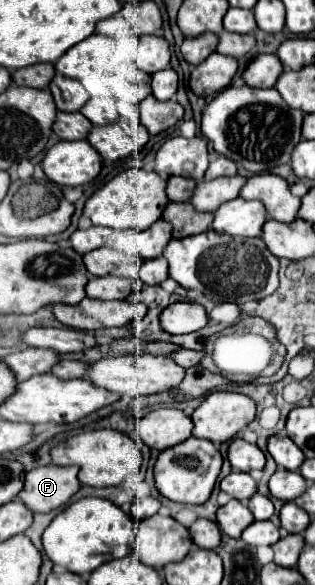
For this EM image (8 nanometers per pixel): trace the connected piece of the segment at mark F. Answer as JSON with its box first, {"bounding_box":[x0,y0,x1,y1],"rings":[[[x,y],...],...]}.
{"bounding_box":[18,465,80,513],"rings":[[[46,465],[26,473],[24,489],[18,493],[20,501],[34,513],[48,513],[62,507],[80,489],[78,467]]]}

